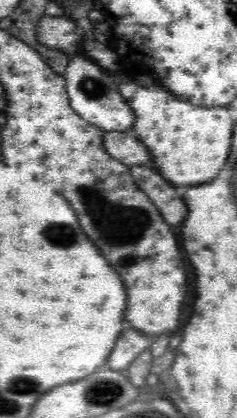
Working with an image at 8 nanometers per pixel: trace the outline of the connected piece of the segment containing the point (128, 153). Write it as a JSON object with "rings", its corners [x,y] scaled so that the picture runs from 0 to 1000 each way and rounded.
{"rings":[[[443,313],[435,354],[481,380],[549,395],[608,395],[641,402],[637,368],[549,316]]]}

